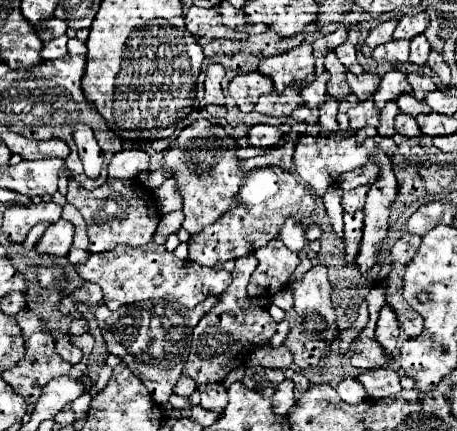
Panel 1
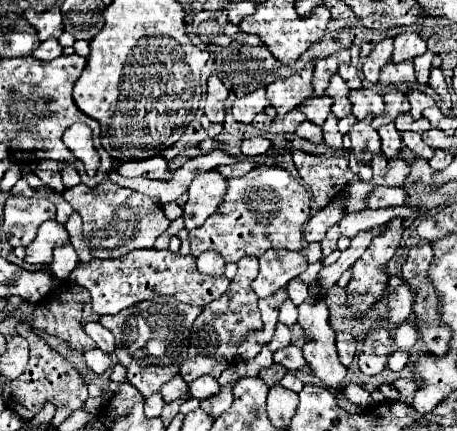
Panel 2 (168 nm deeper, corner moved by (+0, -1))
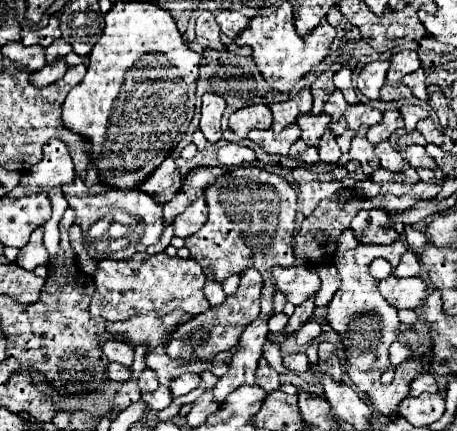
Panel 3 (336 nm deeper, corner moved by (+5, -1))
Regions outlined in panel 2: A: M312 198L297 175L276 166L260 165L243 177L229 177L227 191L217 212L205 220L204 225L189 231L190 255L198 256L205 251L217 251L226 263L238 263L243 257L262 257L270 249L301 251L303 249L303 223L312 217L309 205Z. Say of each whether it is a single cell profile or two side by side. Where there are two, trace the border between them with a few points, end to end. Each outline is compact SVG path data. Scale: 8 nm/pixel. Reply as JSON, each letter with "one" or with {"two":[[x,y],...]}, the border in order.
{"A":"one"}

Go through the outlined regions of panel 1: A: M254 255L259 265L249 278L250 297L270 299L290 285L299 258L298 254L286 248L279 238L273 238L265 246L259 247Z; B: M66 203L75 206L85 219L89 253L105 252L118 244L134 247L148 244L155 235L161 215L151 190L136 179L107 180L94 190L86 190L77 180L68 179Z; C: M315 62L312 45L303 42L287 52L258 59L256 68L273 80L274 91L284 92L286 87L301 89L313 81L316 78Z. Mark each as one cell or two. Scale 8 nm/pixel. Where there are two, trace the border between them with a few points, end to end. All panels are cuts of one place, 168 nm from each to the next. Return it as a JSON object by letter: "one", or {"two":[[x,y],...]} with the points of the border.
{"A":"one","B":"one","C":"one"}

